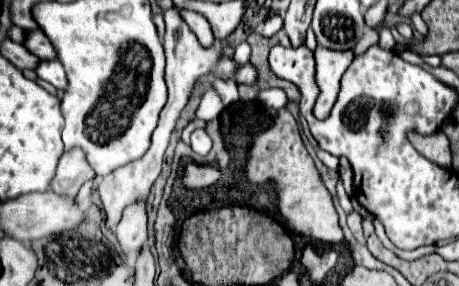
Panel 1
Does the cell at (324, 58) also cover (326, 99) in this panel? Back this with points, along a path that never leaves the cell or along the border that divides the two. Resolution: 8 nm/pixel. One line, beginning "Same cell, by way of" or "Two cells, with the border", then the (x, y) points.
Same cell, by way of (328, 79)

